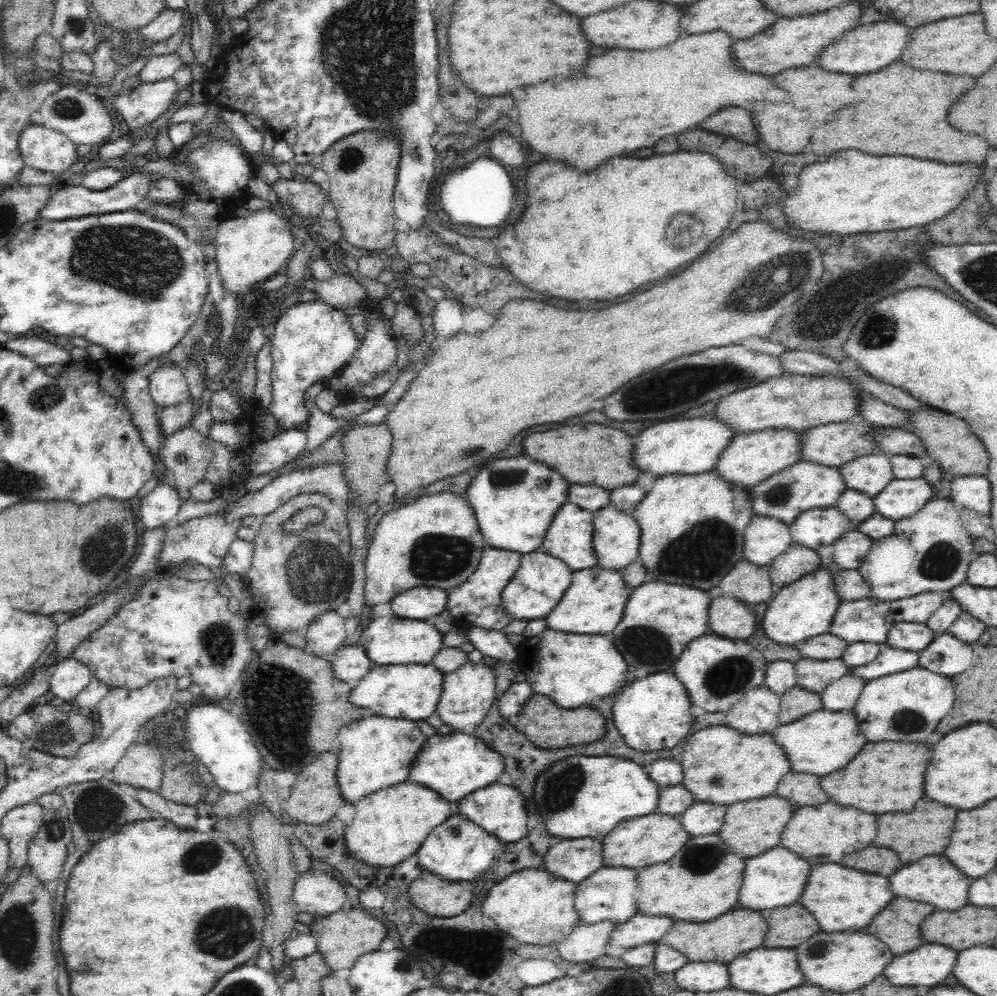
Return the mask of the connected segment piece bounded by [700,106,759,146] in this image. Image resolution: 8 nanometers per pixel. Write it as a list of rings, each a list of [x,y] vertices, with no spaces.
[[[740,106],[724,108],[724,110],[712,114],[710,118],[706,118],[700,124],[700,128],[758,146],[759,140],[754,132],[754,126],[752,126],[752,118],[750,118],[748,110],[744,110]]]

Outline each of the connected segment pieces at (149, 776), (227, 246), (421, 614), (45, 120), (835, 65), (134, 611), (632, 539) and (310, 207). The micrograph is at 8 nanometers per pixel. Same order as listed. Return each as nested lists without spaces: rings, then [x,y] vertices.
[[[134,743],[112,769],[113,781],[158,793],[164,763],[162,751],[157,746]]]
[[[275,208],[250,211],[248,216],[237,217],[233,216],[220,222],[215,236],[215,249],[216,249],[216,266],[220,280],[228,292],[236,294],[248,294],[252,292],[260,283],[264,282],[266,278],[275,276],[280,270],[286,267],[288,260],[292,257],[292,250],[294,245],[292,241],[292,233],[288,229],[287,217],[281,211]]]
[[[418,586],[418,588],[406,590],[404,593],[397,594],[391,600],[391,608],[393,614],[397,617],[432,622],[437,614],[440,614],[447,608],[447,598],[448,592],[444,590]]]
[[[65,83],[60,90],[46,98],[40,106],[38,122],[65,134],[75,145],[100,146],[109,140],[114,130],[114,122],[101,100],[94,94],[94,90],[79,83],[74,85]]]
[[[886,20],[869,21],[857,27],[828,43],[816,60],[816,64],[828,72],[857,76],[876,72],[901,58],[901,52],[905,49],[910,36],[907,26],[894,20]]]
[[[236,538],[224,556],[224,564],[220,566],[222,572],[216,572],[216,578],[212,581],[200,582],[172,576],[162,581],[145,583],[141,587],[141,592],[130,602],[126,602],[112,620],[106,620],[108,621],[106,626],[86,636],[74,648],[70,657],[88,667],[92,676],[108,685],[108,690],[112,687],[139,689],[148,684],[148,681],[174,675],[176,678],[189,676],[208,698],[228,696],[232,688],[238,684],[240,676],[248,671],[247,665],[256,654],[252,649],[252,639],[246,633],[248,617],[239,611],[232,612],[228,599],[220,595],[217,589],[224,583],[223,578],[227,573],[236,579],[246,581],[246,573],[250,570],[252,557],[253,544]]]
[[[605,506],[593,513],[592,547],[596,564],[618,569],[639,559],[640,525],[632,514]]]
[[[280,177],[271,188],[276,192],[278,199],[290,205],[293,211],[306,222],[319,219],[322,207],[328,203],[326,193],[320,191],[320,187],[313,182]]]

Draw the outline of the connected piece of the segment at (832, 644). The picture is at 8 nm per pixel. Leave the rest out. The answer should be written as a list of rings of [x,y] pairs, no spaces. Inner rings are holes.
[[[822,633],[807,638],[796,644],[800,655],[804,658],[832,660],[840,659],[848,644],[844,639],[830,633]]]

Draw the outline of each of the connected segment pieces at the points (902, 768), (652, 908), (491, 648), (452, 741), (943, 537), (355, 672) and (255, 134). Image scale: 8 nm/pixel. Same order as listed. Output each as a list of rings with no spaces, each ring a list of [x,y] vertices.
[[[872,742],[866,744],[860,754],[842,770],[828,774],[820,780],[820,786],[828,792],[830,800],[842,806],[856,806],[858,810],[870,814],[886,814],[886,812],[908,812],[914,804],[924,796],[924,772],[930,764],[930,746],[920,742]]]
[[[717,833],[691,836],[668,862],[636,869],[636,910],[645,915],[664,915],[674,921],[711,921],[736,906],[744,862],[746,859],[738,858],[736,851],[726,846]]]
[[[471,627],[466,640],[474,645],[484,656],[503,662],[513,662],[517,658],[518,647],[512,645],[503,631]]]
[[[470,732],[435,734],[426,737],[424,744],[420,746],[420,752],[412,762],[409,780],[436,791],[449,803],[458,802],[464,796],[472,794],[474,790],[490,786],[496,780],[502,780],[500,774],[504,772],[505,760],[506,758],[502,758],[498,751]]]
[[[934,497],[911,518],[894,524],[894,532],[886,538],[873,541],[860,574],[870,586],[872,596],[891,603],[895,600],[916,596],[924,592],[942,592],[966,582],[966,572],[972,560],[975,539],[964,528],[959,509],[950,499]]]
[[[353,644],[337,649],[330,664],[334,677],[354,685],[368,674],[372,662],[362,645]]]
[[[223,109],[219,112],[218,116],[221,120],[226,121],[234,139],[238,141],[248,155],[256,154],[256,156],[260,156],[260,152],[263,152],[263,133],[252,127],[241,112],[233,111],[232,109]]]

